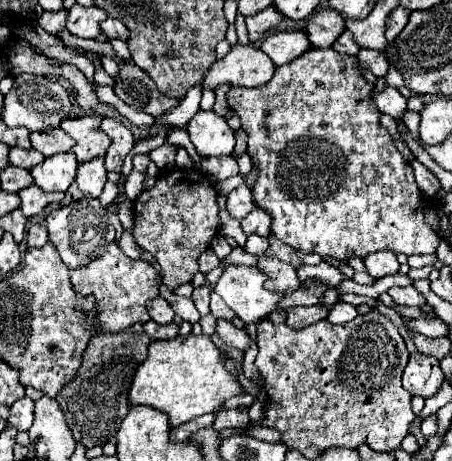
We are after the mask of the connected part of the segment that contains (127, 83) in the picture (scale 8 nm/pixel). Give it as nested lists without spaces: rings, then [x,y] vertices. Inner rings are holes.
[[[110,52],[110,58],[116,60],[116,64],[120,68],[118,76],[114,78],[114,92],[122,102],[132,106],[134,110],[140,110],[140,112],[146,112],[152,116],[160,116],[178,104],[176,100],[168,98],[166,94],[160,94],[160,90],[152,82],[152,78],[148,78],[144,74],[144,70],[136,68],[134,62],[120,60],[116,56],[116,52]]]

